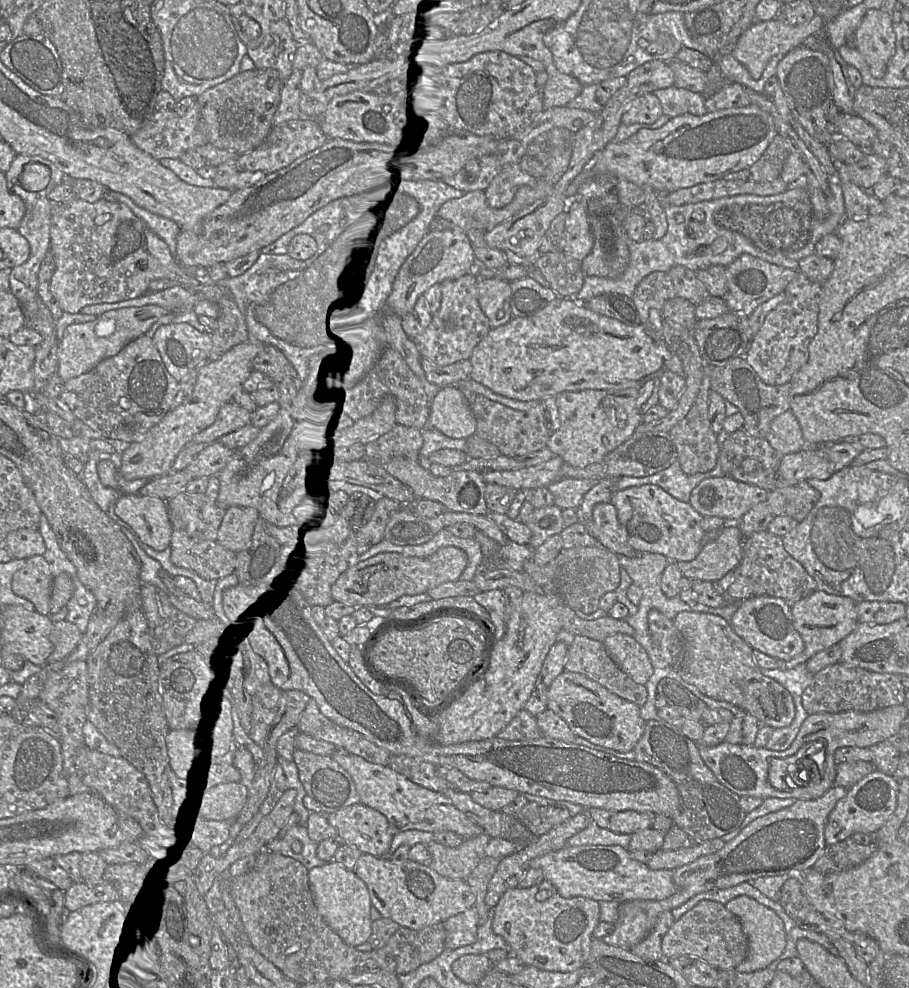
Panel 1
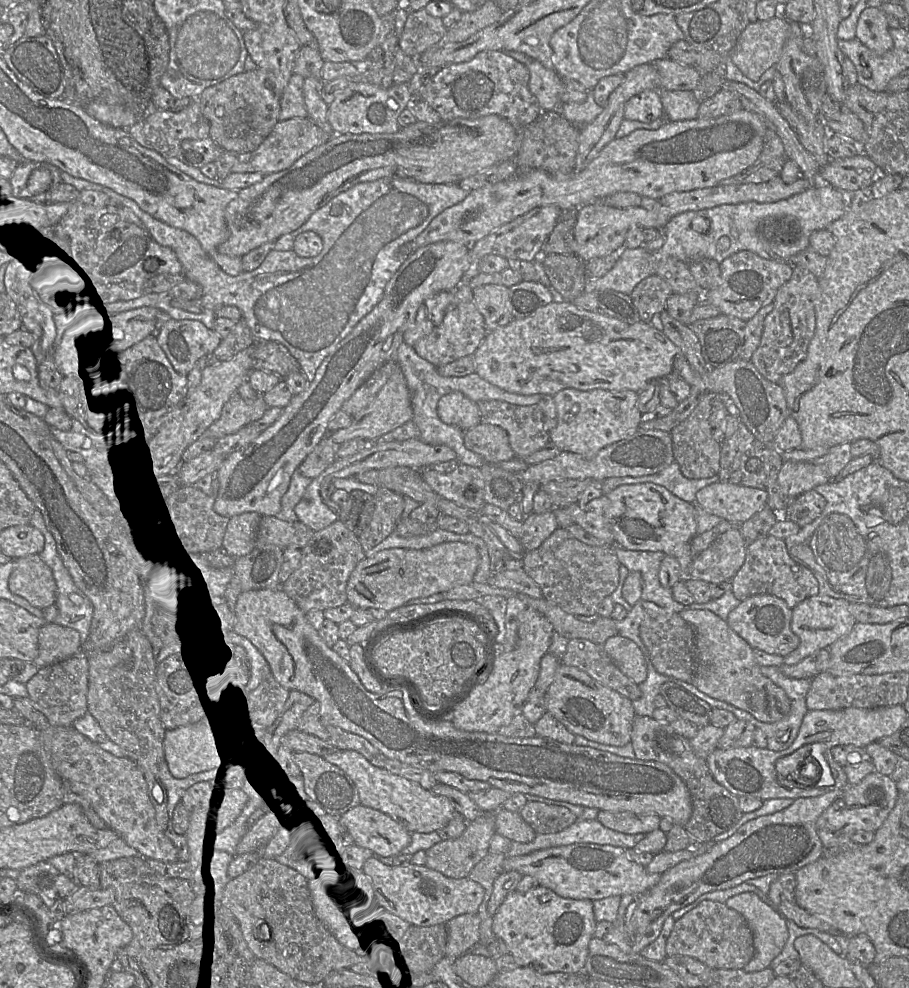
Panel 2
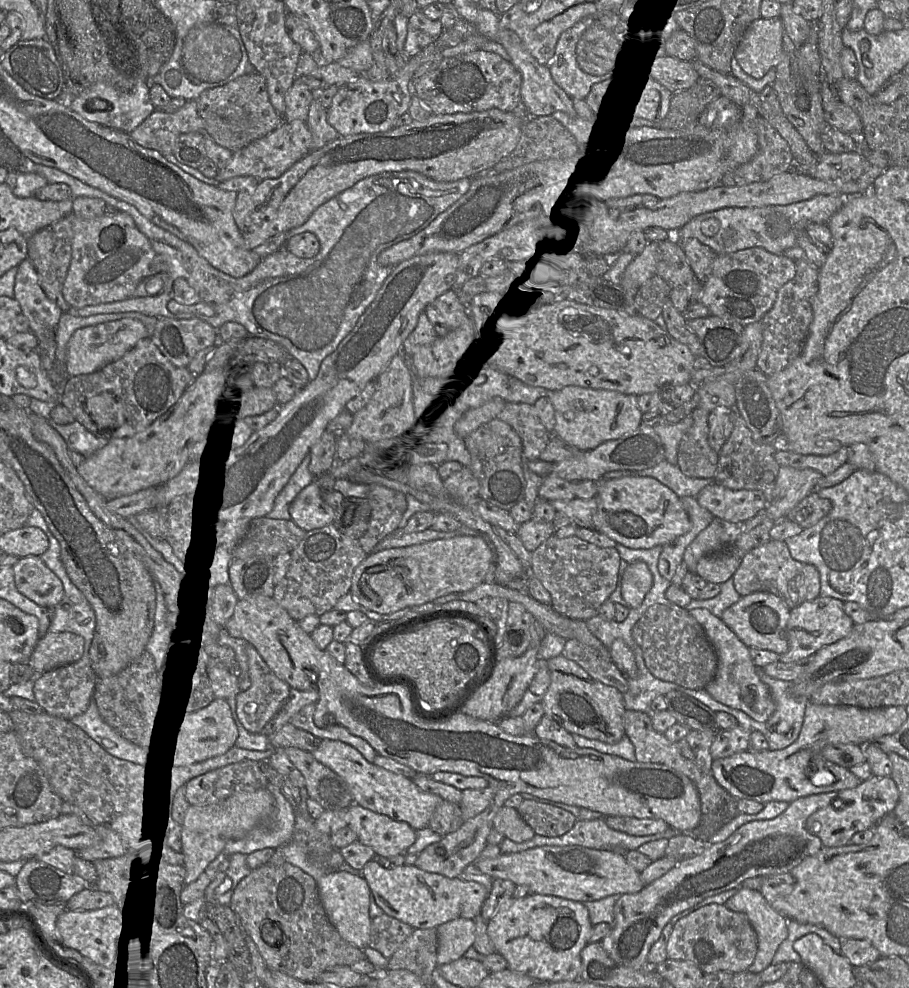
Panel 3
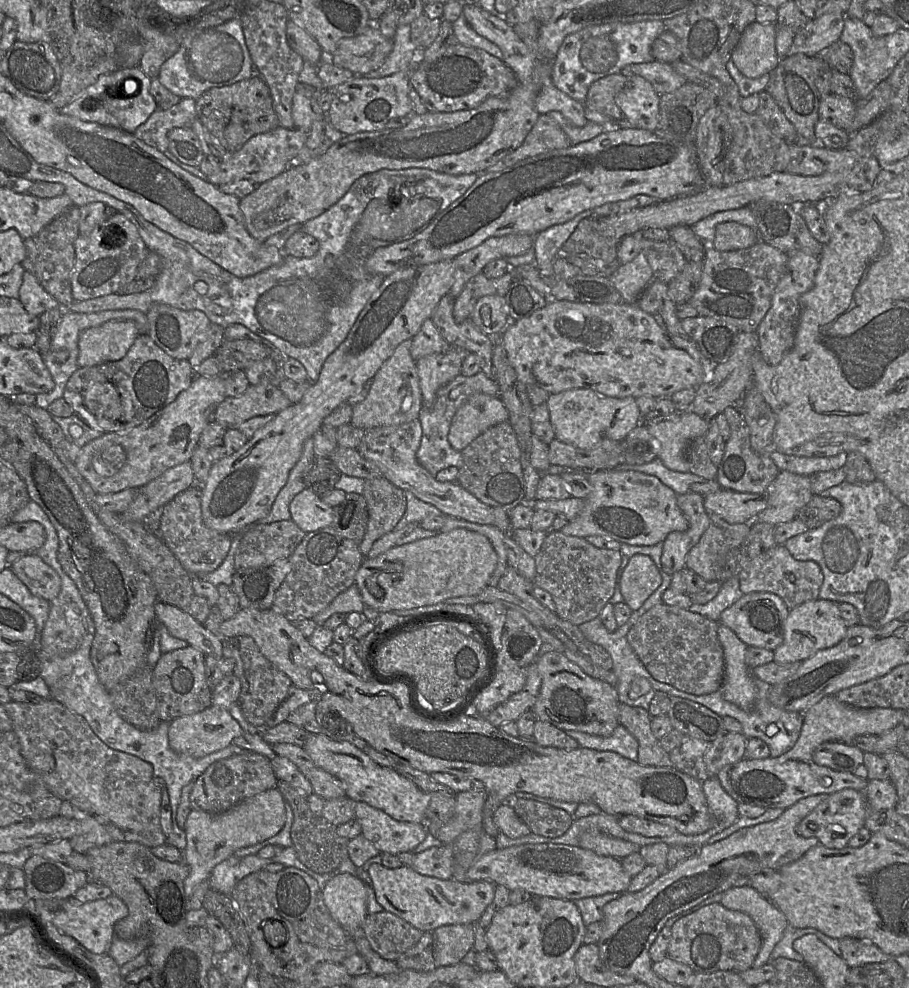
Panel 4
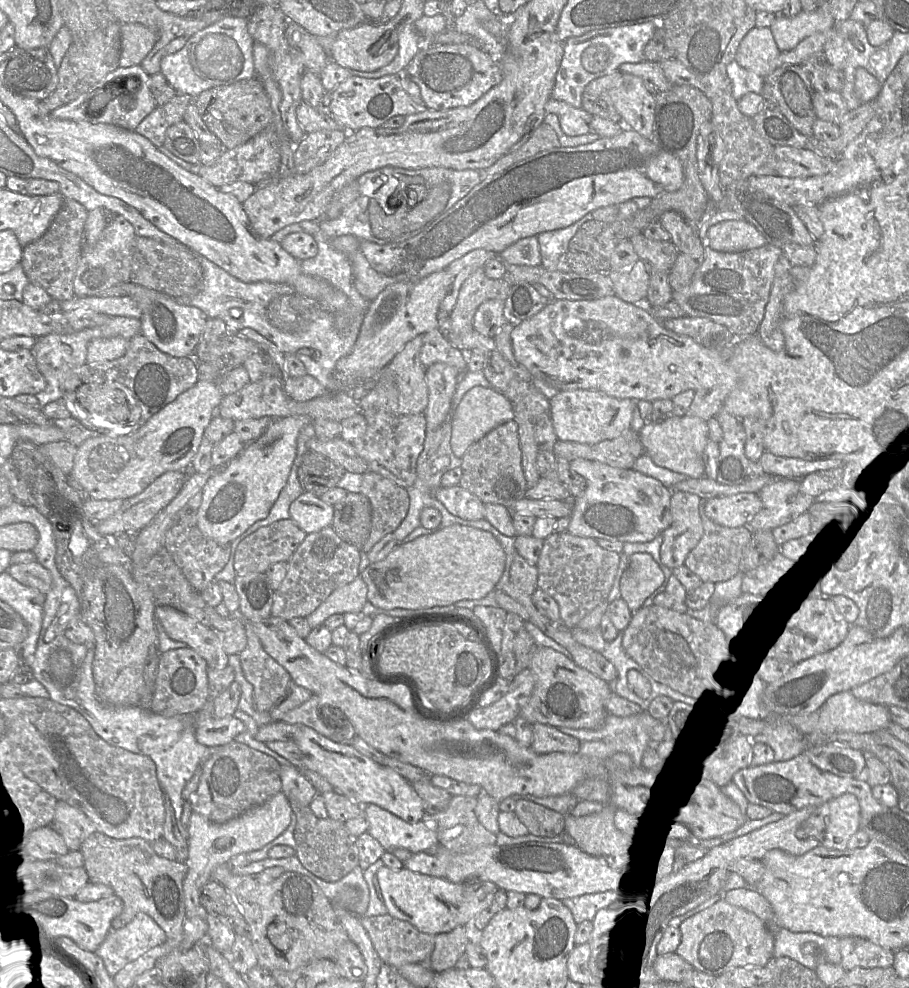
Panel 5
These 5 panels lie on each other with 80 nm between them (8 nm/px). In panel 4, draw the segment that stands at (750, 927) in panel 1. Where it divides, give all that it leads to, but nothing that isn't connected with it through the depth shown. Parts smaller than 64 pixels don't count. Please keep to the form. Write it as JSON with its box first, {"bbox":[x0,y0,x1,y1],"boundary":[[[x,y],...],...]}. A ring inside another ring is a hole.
{"bbox":[720,886,788,968],"boundary":[[[751,886],[731,887],[722,895],[720,904],[726,909],[746,913],[760,933],[762,944],[752,967],[760,968],[769,963],[770,955],[788,925],[785,915]]]}

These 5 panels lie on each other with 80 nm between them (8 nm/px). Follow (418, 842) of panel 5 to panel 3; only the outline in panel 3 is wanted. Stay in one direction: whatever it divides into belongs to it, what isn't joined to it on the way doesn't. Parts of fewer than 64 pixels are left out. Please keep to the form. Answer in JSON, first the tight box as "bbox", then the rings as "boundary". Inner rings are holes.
{"bbox":[348,804,416,857],"boundary":[[[352,804],[349,808],[348,827],[355,832],[357,840],[371,847],[379,857],[406,854],[416,840],[416,830],[403,821],[397,821]]]}

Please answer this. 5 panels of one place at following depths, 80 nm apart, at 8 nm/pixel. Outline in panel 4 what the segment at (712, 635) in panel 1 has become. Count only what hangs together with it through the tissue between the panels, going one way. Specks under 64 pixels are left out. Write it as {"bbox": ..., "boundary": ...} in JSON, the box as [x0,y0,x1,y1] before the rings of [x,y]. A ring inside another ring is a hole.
{"bbox":[718,624,757,710],"boundary":[[[719,624],[718,638],[724,652],[723,698],[743,710],[753,709],[757,689],[751,668],[746,663],[746,645],[729,627]]]}

